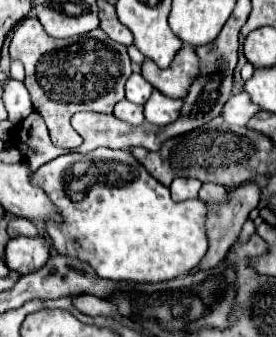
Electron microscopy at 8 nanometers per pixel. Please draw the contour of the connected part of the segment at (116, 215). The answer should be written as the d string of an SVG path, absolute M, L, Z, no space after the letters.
M97 148L89 154L69 152L43 164L33 174L33 182L49 194L51 202L59 208L59 214L65 220L61 226L47 226L53 248L59 254L89 262L99 278L165 282L195 270L207 254L207 206L201 200L173 202L169 188L157 182L127 150Z

